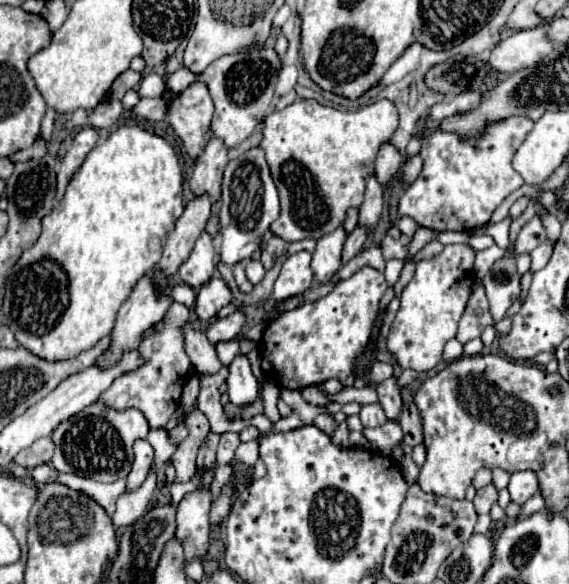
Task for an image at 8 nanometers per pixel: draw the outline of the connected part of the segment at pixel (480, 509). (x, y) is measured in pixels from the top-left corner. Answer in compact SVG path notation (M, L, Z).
M493 483L477 489L477 495L475 495L475 499L473 499L477 513L489 513L489 509L491 509L491 505L493 505L495 501L497 501L497 489L493 487Z

